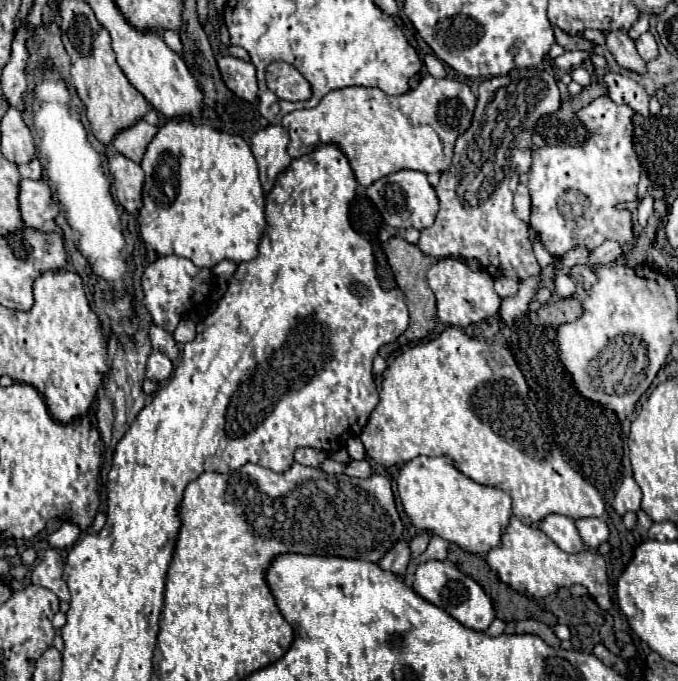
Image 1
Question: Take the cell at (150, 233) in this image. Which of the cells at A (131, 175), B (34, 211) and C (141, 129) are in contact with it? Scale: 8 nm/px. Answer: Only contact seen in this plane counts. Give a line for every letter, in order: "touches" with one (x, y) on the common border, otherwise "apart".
A: touches (141, 187)
B: apart
C: touches (148, 144)

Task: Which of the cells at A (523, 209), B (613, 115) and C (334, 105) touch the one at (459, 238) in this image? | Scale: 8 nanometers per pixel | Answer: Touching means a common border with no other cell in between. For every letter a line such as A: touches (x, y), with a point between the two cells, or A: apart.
A: touches (513, 209)
B: touches (530, 159)
C: touches (462, 132)

